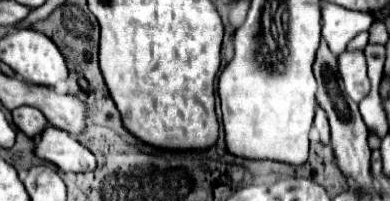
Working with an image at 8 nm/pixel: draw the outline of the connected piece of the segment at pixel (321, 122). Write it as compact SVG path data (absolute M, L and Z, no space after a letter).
M317 108L317 114L315 114L315 128L317 128L319 136L321 136L321 144L329 146L329 144L331 144L331 140L329 140L329 124L327 124L327 114L325 114L321 108Z

